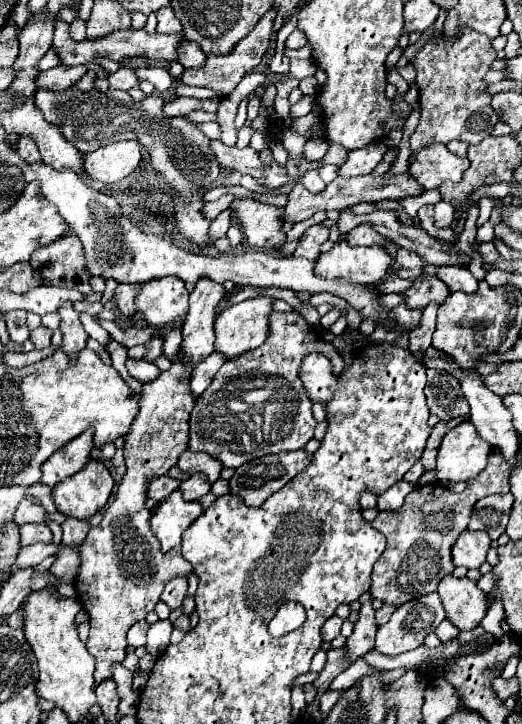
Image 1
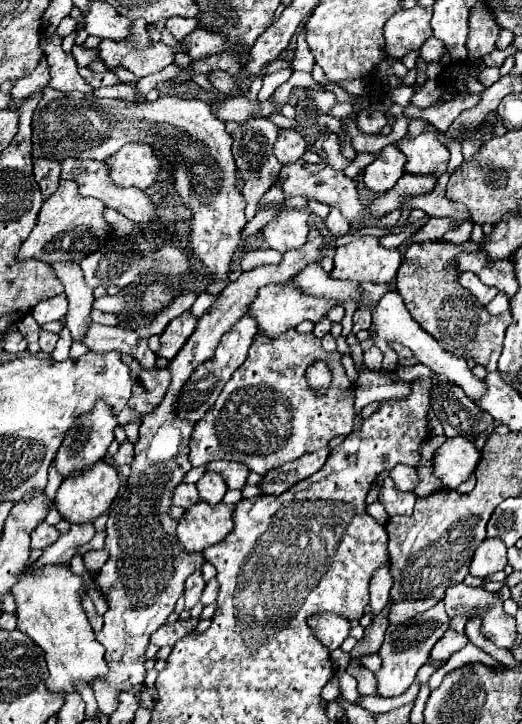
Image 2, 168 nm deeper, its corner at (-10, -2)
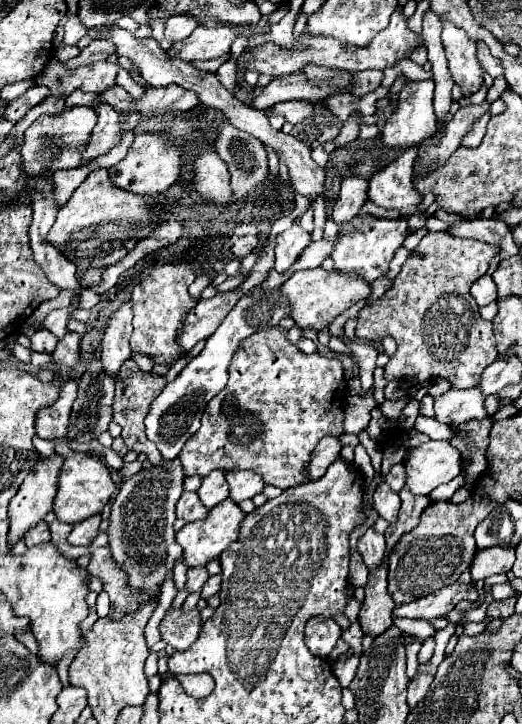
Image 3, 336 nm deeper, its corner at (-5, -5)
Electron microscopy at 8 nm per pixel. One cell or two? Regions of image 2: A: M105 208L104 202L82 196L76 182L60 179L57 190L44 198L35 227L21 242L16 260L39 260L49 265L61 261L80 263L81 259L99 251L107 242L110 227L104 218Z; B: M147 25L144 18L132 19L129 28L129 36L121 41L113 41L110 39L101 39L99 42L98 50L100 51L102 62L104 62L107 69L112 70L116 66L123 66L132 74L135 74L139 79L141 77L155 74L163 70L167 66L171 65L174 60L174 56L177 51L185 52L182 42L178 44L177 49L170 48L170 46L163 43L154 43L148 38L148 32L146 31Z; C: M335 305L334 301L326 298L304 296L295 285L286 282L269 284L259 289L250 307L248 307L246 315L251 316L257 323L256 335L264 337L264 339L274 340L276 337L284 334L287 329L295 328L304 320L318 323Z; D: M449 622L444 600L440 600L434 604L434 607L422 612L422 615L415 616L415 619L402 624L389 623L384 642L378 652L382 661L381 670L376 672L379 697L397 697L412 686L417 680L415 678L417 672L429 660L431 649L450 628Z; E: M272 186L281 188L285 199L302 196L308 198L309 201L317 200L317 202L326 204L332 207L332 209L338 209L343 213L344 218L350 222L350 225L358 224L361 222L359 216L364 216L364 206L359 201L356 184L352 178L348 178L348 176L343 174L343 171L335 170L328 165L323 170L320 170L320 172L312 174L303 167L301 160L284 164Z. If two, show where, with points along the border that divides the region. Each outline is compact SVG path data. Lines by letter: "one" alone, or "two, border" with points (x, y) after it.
A: one
B: one
C: one
D: one
E: one

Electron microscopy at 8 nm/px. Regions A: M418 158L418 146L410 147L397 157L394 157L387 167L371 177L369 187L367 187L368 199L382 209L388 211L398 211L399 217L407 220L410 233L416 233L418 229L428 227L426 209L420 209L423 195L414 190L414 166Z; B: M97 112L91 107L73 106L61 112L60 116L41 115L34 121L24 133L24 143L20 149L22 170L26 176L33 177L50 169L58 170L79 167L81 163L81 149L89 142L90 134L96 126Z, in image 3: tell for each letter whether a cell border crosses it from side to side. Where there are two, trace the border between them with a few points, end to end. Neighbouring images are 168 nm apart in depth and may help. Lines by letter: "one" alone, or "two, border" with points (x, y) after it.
A: one
B: one

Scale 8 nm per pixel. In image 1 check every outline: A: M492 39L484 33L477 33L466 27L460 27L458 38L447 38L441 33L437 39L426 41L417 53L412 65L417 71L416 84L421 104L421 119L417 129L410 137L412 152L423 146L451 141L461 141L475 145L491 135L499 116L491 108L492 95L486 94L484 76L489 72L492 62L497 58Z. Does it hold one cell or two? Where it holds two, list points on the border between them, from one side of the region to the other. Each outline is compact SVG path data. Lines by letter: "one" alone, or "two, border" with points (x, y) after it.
A: one

